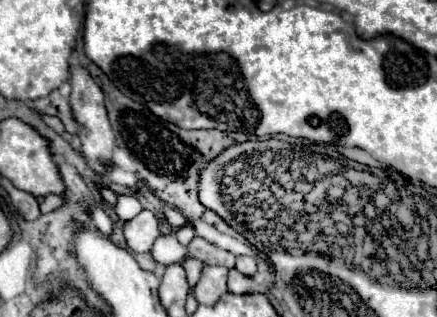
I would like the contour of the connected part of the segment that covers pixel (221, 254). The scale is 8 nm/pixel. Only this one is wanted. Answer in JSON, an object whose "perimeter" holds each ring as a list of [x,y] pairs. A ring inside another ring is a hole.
{"perimeter":[[[195,236],[193,242],[187,246],[189,248],[189,254],[193,258],[199,258],[201,262],[207,262],[207,264],[219,264],[219,266],[225,266],[225,268],[233,268],[235,266],[235,256],[227,250],[221,250],[213,244],[209,244],[207,240]]]}

